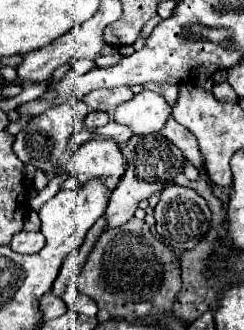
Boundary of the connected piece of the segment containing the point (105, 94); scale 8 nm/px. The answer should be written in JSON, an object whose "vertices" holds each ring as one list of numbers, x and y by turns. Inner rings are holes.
{"vertices":[[99,88,89,92,83,98,83,102,89,106,89,110,101,110,101,112,113,114,119,104,131,98,133,98,133,92,129,88]]}

